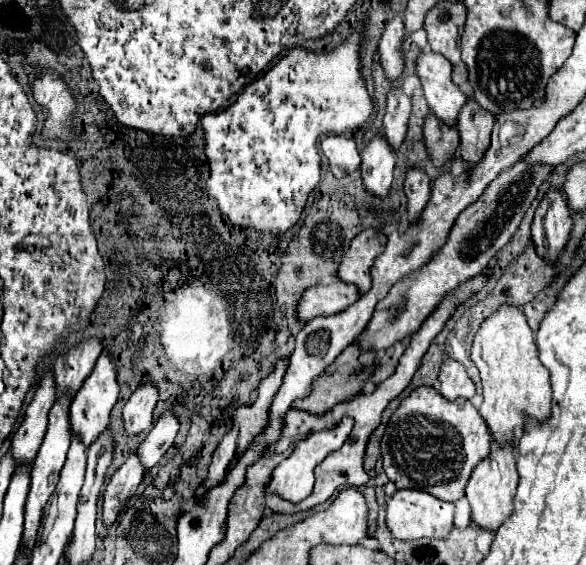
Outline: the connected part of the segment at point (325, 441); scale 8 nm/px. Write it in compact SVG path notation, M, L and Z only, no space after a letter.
M345 418L341 420L333 430L321 430L321 432L315 432L311 434L309 438L301 440L295 450L291 452L291 456L287 460L283 460L275 470L273 470L273 478L267 486L267 492L277 492L281 498L285 500L291 500L291 502L299 502L299 500L305 500L311 492L313 492L313 484L315 484L315 478L313 478L313 468L333 450L341 448L343 442L347 440L349 432L353 428L353 420L351 418Z

